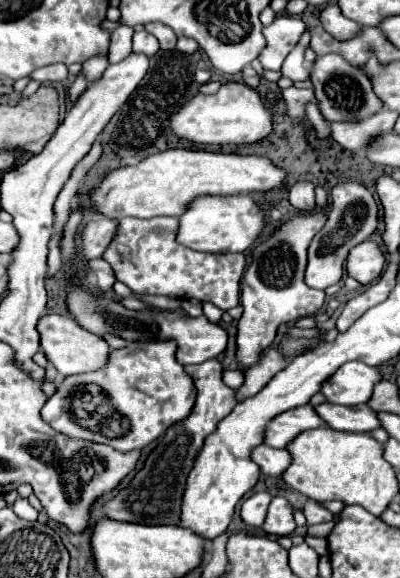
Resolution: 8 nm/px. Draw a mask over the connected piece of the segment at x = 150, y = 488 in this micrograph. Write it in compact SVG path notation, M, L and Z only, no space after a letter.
M207 360L197 366L185 366L185 372L195 380L197 388L197 402L191 414L165 432L163 440L147 456L143 468L133 476L129 486L125 486L121 492L117 492L111 500L103 504L105 516L137 524L179 524L183 492L195 456L203 448L205 438L217 430L219 420L223 420L237 406L237 390L225 386L223 366L219 360Z

